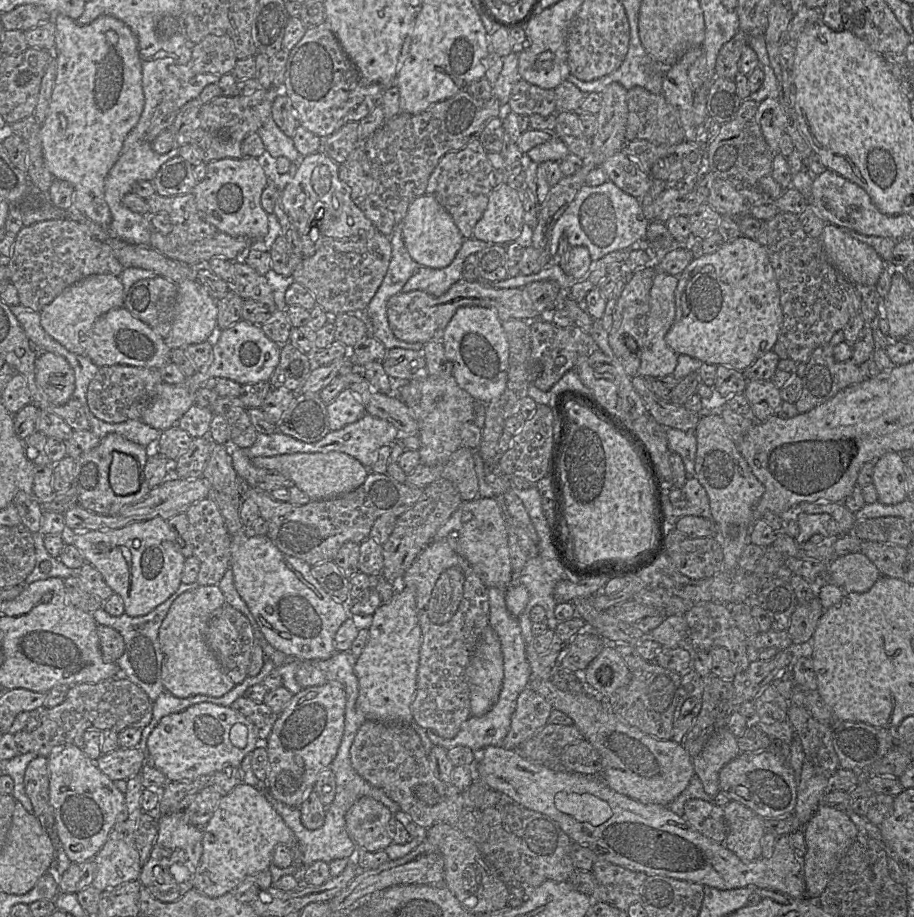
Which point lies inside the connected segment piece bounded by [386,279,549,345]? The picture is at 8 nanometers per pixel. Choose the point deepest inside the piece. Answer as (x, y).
(417, 317)

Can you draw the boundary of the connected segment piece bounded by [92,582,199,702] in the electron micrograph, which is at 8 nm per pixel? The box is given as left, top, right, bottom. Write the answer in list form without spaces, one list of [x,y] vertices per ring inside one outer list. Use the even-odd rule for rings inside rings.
[[[197,582],[191,584],[181,583],[173,595],[144,616],[131,617],[126,613],[121,616],[112,616],[103,607],[92,613],[98,625],[111,627],[121,634],[125,642],[125,650],[116,662],[120,668],[121,675],[140,687],[152,702],[155,702],[158,696],[166,691],[162,682],[163,654],[159,643],[160,626],[174,600],[182,593],[197,587],[199,587]]]

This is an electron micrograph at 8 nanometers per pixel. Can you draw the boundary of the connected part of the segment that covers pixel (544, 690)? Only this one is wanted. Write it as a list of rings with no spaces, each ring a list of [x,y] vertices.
[[[549,679],[538,685],[537,692],[554,709],[572,718],[583,738],[597,749],[603,765],[600,775],[611,789],[644,804],[670,804],[686,789],[695,774],[692,757],[673,739],[659,740],[628,725],[612,712],[608,702],[594,693],[587,682],[583,686],[584,692],[571,694],[557,688]]]

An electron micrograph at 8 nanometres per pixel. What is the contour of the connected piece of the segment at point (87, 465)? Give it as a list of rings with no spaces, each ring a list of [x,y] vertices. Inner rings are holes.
[[[108,434],[103,437],[99,444],[87,453],[75,460],[75,477],[73,485],[76,486],[78,493],[78,504],[88,511],[111,516],[117,514],[123,507],[136,504],[141,501],[151,490],[147,481],[144,479],[144,467],[148,458],[146,448],[132,442],[120,434]],[[114,452],[125,453],[132,456],[138,463],[140,488],[134,494],[119,496],[115,494],[109,484],[109,470]]]

